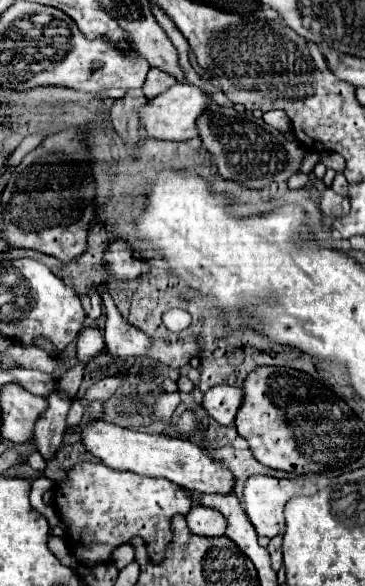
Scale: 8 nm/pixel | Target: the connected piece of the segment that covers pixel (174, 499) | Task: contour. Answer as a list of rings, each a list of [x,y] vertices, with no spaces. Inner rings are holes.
[[[81,462],[77,466],[73,466],[67,472],[67,480],[57,482],[53,488],[53,506],[59,512],[61,522],[65,522],[67,526],[67,534],[65,534],[65,542],[71,554],[75,554],[79,558],[79,562],[83,566],[91,566],[97,560],[99,564],[107,564],[111,562],[111,554],[117,546],[129,542],[135,536],[141,536],[147,542],[149,548],[149,556],[153,558],[153,562],[159,562],[163,558],[165,546],[171,542],[171,518],[175,514],[187,514],[191,508],[191,496],[185,488],[165,480],[165,478],[147,478],[147,476],[137,476],[135,472],[121,472],[121,470],[113,470],[101,462]]]

